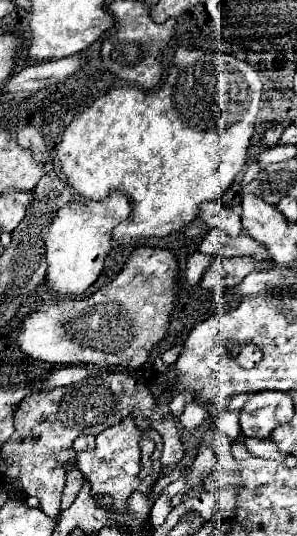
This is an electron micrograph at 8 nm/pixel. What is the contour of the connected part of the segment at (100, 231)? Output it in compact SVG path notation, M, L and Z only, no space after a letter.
M111 191L101 201L71 201L57 211L45 241L49 265L47 281L53 291L57 291L59 295L81 295L91 283L95 283L103 269L103 261L111 251L111 231L129 215L129 211L129 199L119 191Z

